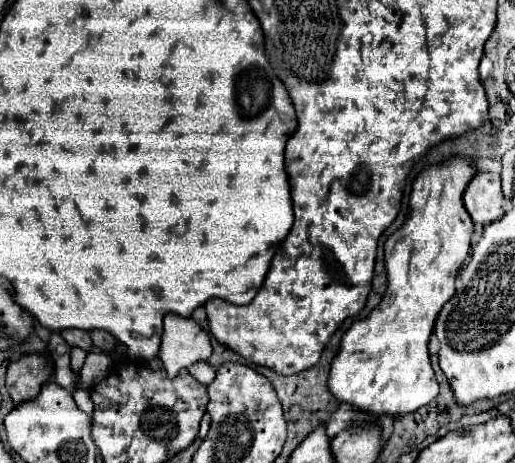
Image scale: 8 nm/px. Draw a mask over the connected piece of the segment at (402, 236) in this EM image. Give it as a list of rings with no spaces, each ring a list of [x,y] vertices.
[[[455,155],[439,165],[429,165],[421,171],[421,175],[413,181],[413,189],[411,189],[411,197],[409,197],[409,219],[405,221],[405,225],[399,229],[399,233],[393,233],[391,237],[387,237],[385,241],[385,269],[387,269],[387,295],[381,299],[381,303],[367,315],[364,319],[359,319],[353,322],[353,325],[349,327],[349,331],[343,335],[341,339],[341,351],[339,355],[335,357],[333,365],[331,365],[331,375],[329,375],[329,385],[331,385],[331,393],[339,399],[339,401],[347,401],[351,403],[353,407],[357,409],[365,409],[365,411],[371,411],[371,413],[391,413],[391,415],[403,415],[403,413],[409,413],[409,411],[417,411],[419,407],[431,403],[437,393],[439,393],[439,385],[437,385],[437,379],[435,379],[435,373],[431,369],[431,363],[429,363],[429,353],[427,353],[427,343],[429,343],[429,335],[433,331],[433,323],[441,311],[441,307],[453,297],[455,293],[455,281],[459,277],[459,269],[463,265],[463,261],[467,259],[469,255],[469,249],[471,249],[471,235],[473,235],[473,223],[471,223],[471,217],[469,213],[465,211],[463,203],[461,203],[461,195],[465,191],[465,187],[469,185],[469,181],[473,179],[477,167],[475,163],[469,159],[469,157],[463,157],[463,155]]]

